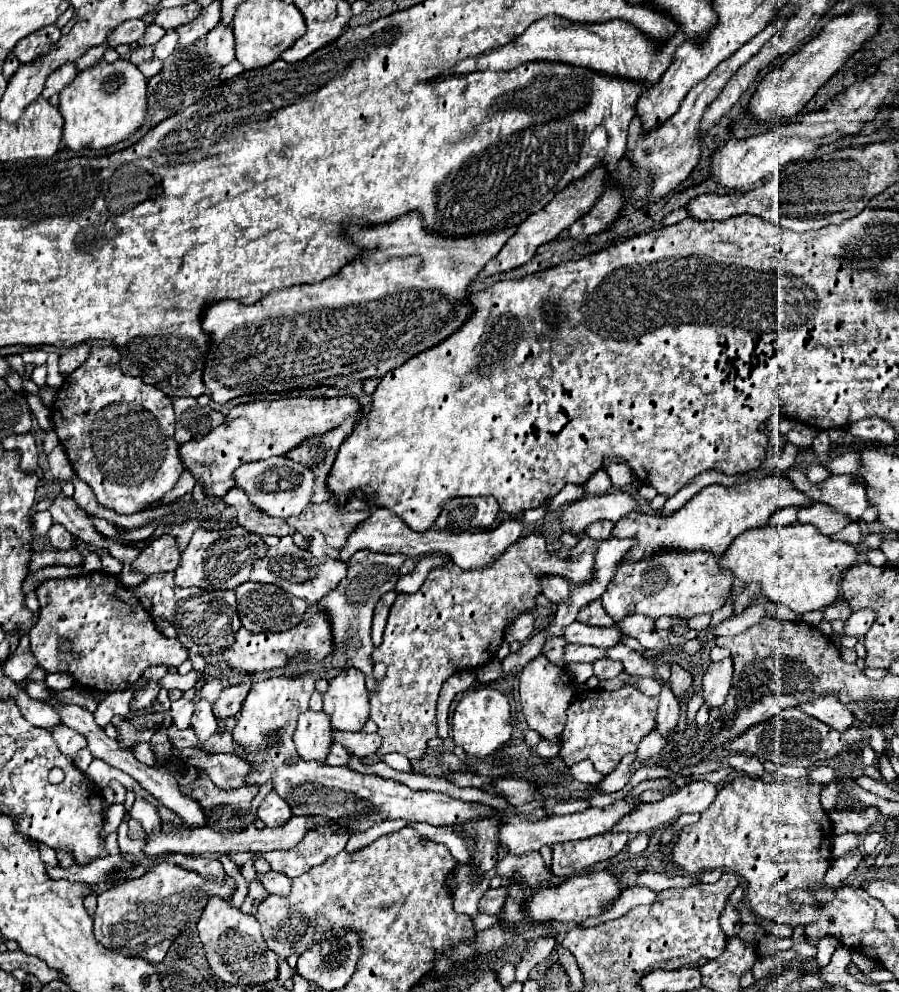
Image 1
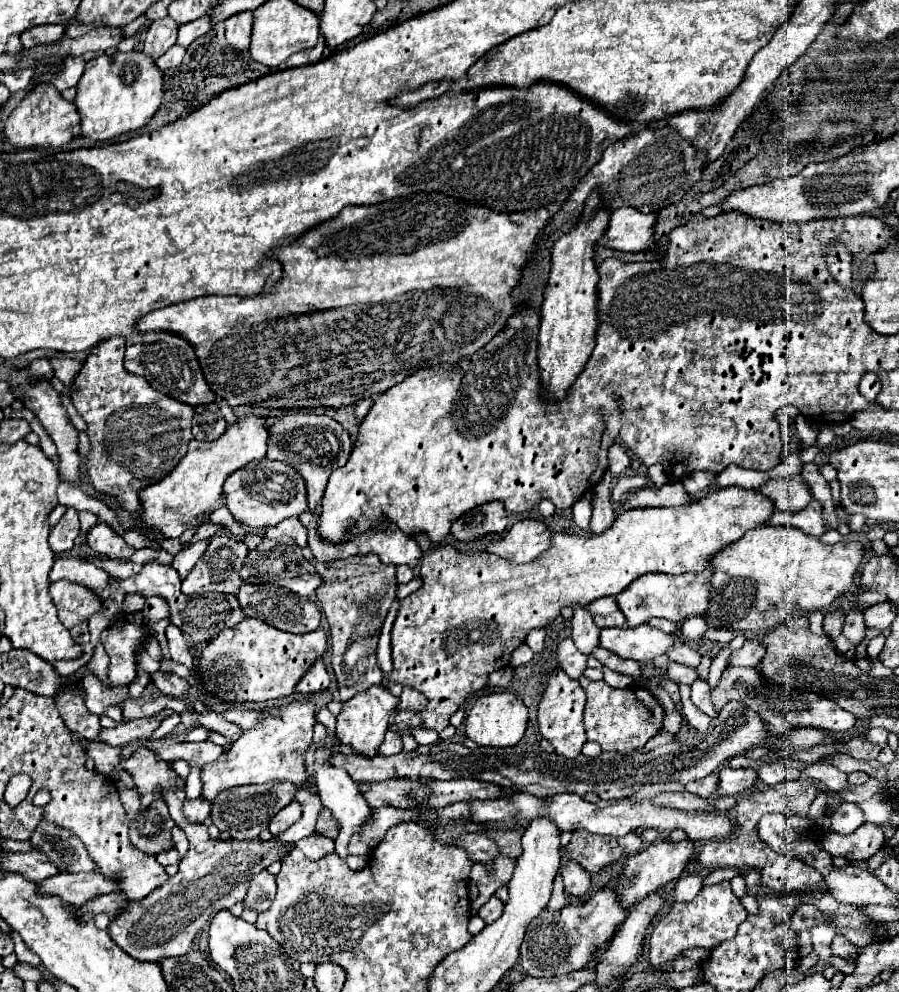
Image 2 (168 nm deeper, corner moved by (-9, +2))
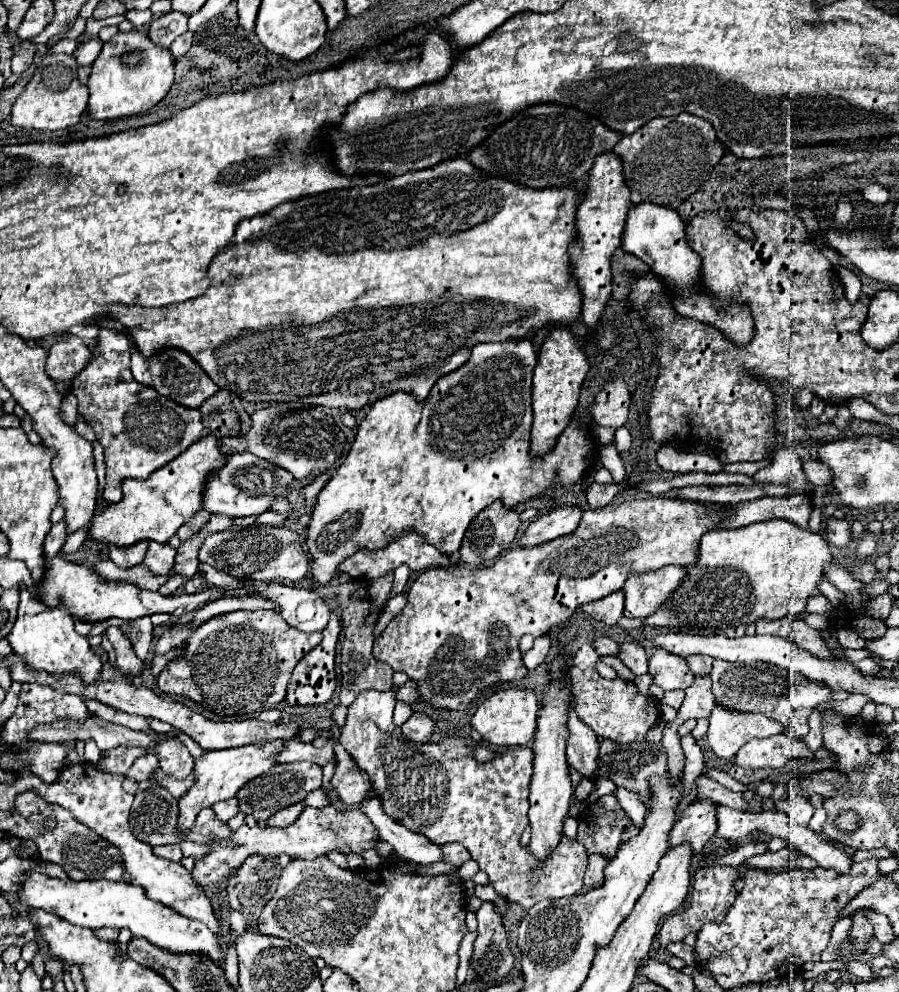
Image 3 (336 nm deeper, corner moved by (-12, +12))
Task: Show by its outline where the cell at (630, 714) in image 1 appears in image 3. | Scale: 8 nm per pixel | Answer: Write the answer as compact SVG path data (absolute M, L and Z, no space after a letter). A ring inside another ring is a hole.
M571 668L571 688L577 702L577 718L583 720L597 736L609 738L617 744L631 744L631 742L643 742L647 730L659 720L657 702L649 696L643 696L637 692L635 684L625 682L621 678L605 680L597 674L595 668Z

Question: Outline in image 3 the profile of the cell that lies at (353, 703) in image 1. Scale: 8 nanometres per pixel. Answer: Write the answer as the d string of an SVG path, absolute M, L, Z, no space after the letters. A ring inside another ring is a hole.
M361 692L349 706L347 724L339 736L339 742L351 754L357 768L367 772L369 776L373 792L367 794L367 798L379 798L383 810L391 814L395 822L403 824L411 832L427 836L433 844L463 844L469 850L471 858L479 864L479 868L489 876L489 882L495 886L495 890L509 902L519 904L525 912L545 898L563 898L579 894L585 886L583 876L587 866L587 852L583 844L563 836L559 840L559 846L543 860L537 860L531 854L529 846L519 844L521 834L529 824L527 796L531 782L531 748L511 748L503 754L497 754L495 760L477 762L467 740L457 734L447 734L439 742L413 744L405 738L401 728L393 724L395 702L397 700L393 692Z

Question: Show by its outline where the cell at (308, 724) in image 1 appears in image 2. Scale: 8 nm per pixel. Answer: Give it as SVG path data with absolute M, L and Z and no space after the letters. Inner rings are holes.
M320 722L314 724L314 746L316 746L316 754L314 754L314 770L316 770L316 786L318 786L318 794L320 794L320 800L322 804L334 814L334 818L340 822L340 834L336 838L336 852L343 860L348 857L348 842L350 842L350 836L356 834L360 830L360 826L366 822L366 818L370 816L370 806L368 802L364 800L364 796L360 796L360 790L358 786L354 784L354 780L348 776L348 772L344 772L344 768L336 768L332 766L328 760L332 756L336 756L338 752L334 752L332 746L340 744L336 740L336 734L330 734L328 728Z

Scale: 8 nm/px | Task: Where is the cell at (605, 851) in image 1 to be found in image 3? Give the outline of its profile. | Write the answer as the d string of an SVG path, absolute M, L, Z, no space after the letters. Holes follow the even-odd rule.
M614 794L589 804L579 816L577 842L581 842L589 854L601 854L615 858L621 842L637 836L639 828L629 820Z

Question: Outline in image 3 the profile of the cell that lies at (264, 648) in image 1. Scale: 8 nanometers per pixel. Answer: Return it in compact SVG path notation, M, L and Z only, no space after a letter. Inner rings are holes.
M237 610L221 616L213 616L211 620L203 622L187 640L185 648L179 658L171 660L165 670L157 678L157 686L165 694L185 696L195 704L219 714L219 716L237 716L237 714L251 714L269 708L277 708L279 702L285 700L287 682L295 664L311 652L321 642L321 632L305 634L299 632L283 620L279 612L273 610Z

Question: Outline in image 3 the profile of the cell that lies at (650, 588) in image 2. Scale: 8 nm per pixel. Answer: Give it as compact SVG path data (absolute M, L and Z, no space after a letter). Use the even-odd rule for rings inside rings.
M665 566L659 570L649 570L643 574L631 574L625 582L625 616L627 618L645 618L653 614L681 584L685 578L683 568Z

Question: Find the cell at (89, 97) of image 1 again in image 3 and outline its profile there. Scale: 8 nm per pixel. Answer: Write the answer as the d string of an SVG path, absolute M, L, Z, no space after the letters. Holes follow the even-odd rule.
M129 30L105 42L89 76L89 114L97 120L135 116L159 104L175 78L175 60L167 48L157 46L145 32Z

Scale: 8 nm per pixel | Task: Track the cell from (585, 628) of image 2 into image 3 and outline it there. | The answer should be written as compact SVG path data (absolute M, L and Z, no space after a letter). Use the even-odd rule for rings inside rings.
M605 636L605 638L595 638L593 642L595 642L595 648L597 648L599 654L603 654L603 656L619 656L619 644L615 640Z

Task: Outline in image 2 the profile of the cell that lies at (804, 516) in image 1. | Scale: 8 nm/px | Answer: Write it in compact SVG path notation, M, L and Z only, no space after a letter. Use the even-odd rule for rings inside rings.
M814 498L798 514L788 514L788 512L776 510L768 524L772 524L772 526L776 526L776 524L780 524L780 526L796 526L802 532L806 532L810 536L816 536L816 538L820 538L824 532L828 532L828 524L824 524L820 502L816 502Z

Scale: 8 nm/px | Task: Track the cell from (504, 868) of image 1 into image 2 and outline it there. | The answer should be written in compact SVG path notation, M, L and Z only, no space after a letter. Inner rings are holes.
M568 862L568 864L562 864L560 866L560 876L562 876L562 882L564 882L564 890L572 896L582 896L588 888L590 888L590 874L580 868L580 864L576 862Z

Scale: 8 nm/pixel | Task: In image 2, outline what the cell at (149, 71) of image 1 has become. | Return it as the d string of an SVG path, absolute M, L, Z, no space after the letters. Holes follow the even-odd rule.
M172 46L164 56L160 56L158 60L156 60L156 66L162 70L162 72L166 72L168 68L176 68L180 62L182 62L182 58L184 58L184 48L182 46Z

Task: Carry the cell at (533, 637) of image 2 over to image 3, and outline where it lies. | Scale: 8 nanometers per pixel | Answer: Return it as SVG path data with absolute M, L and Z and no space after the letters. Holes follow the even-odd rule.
M547 636L535 638L535 646L529 652L525 652L525 658L523 658L527 670L535 670L539 664L545 662L545 656L549 652L549 646L551 646L551 640Z

